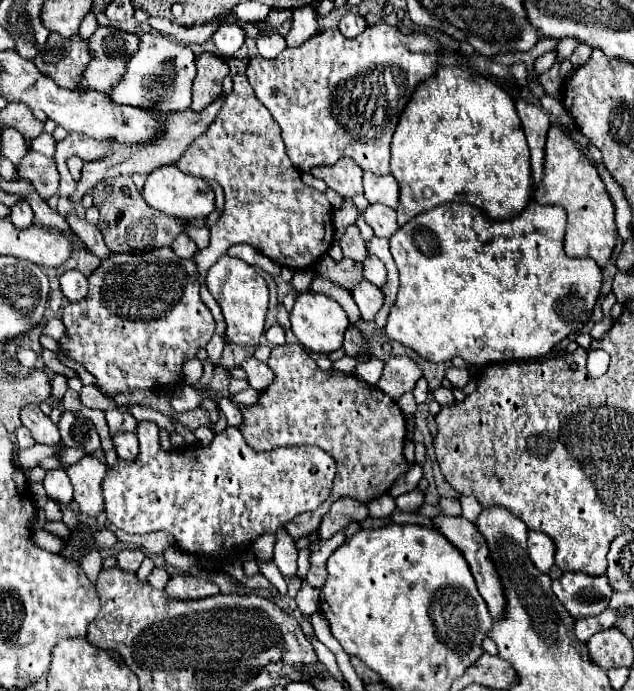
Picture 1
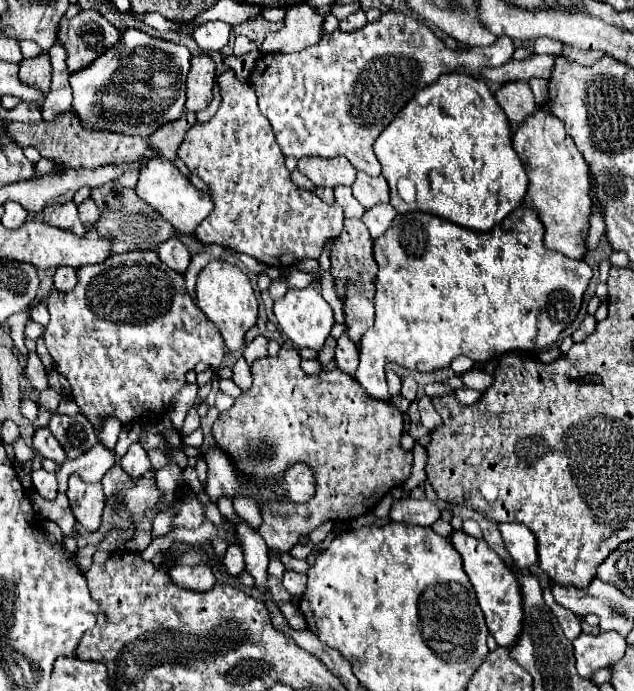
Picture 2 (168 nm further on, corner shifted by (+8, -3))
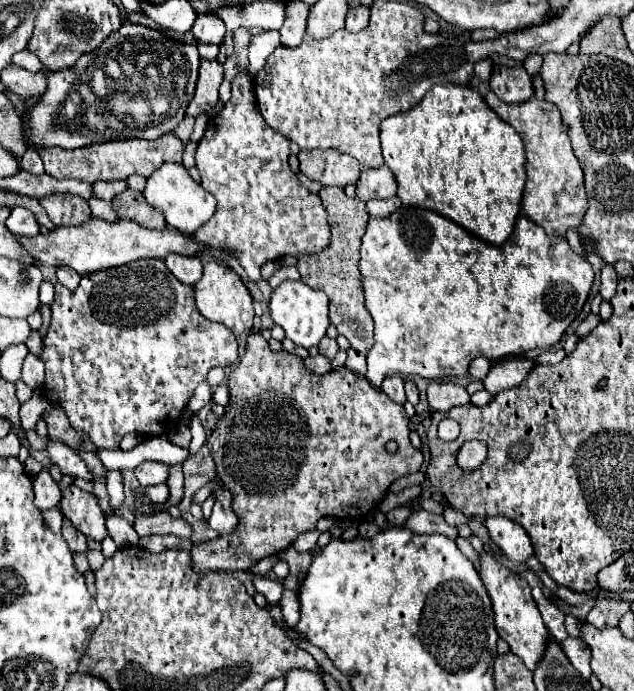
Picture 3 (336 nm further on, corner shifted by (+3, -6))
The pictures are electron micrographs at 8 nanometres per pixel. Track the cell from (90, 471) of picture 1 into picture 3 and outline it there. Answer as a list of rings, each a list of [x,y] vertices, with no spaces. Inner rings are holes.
[[[75,485],[63,489],[63,499],[59,503],[61,515],[71,521],[71,525],[81,531],[87,539],[103,541],[107,537],[105,517],[97,503],[97,497],[81,491]]]

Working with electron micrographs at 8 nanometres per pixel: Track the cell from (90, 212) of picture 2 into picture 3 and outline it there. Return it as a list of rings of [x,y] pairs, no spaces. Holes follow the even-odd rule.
[[[93,197],[93,199],[89,199],[89,207],[91,207],[93,217],[101,217],[101,219],[111,221],[111,223],[119,219],[117,213],[113,211],[111,201],[105,201],[105,199],[99,199],[99,197]]]

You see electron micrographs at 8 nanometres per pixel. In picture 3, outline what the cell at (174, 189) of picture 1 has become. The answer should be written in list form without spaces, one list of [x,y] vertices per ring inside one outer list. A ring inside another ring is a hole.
[[[163,163],[149,179],[143,191],[149,205],[159,209],[165,215],[167,225],[179,229],[181,233],[193,235],[213,213],[215,213],[215,197],[207,193],[197,181],[191,179],[187,169],[179,163]]]

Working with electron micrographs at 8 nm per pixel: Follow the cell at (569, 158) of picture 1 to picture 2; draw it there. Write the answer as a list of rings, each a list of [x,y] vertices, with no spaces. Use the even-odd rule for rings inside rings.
[[[538,110],[534,112],[524,126],[518,130],[512,128],[514,148],[524,162],[530,186],[524,196],[524,204],[528,208],[538,210],[540,220],[546,228],[544,246],[550,250],[558,250],[570,258],[584,260],[588,254],[588,218],[590,218],[590,182],[588,182],[588,164],[582,160],[582,154],[574,146],[574,140],[566,134],[564,124],[550,112]]]

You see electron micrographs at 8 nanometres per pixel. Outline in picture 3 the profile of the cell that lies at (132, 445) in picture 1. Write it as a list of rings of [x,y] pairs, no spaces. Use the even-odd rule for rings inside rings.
[[[143,461],[135,467],[135,475],[143,487],[165,483],[169,477],[169,465],[159,461]]]

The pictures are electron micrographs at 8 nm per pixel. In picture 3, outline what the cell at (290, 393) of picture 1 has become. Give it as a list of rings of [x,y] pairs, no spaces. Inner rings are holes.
[[[261,333],[247,337],[245,355],[229,373],[229,403],[207,447],[217,463],[219,479],[233,493],[233,513],[239,517],[239,523],[229,535],[193,545],[191,555],[195,569],[201,573],[247,571],[263,557],[287,549],[297,535],[313,529],[321,517],[365,517],[379,505],[395,479],[419,471],[423,463],[421,451],[409,441],[409,417],[403,405],[393,403],[381,389],[347,367],[325,375],[311,373],[297,355],[287,351],[273,353]],[[389,441],[397,443],[395,453],[385,449]]]

